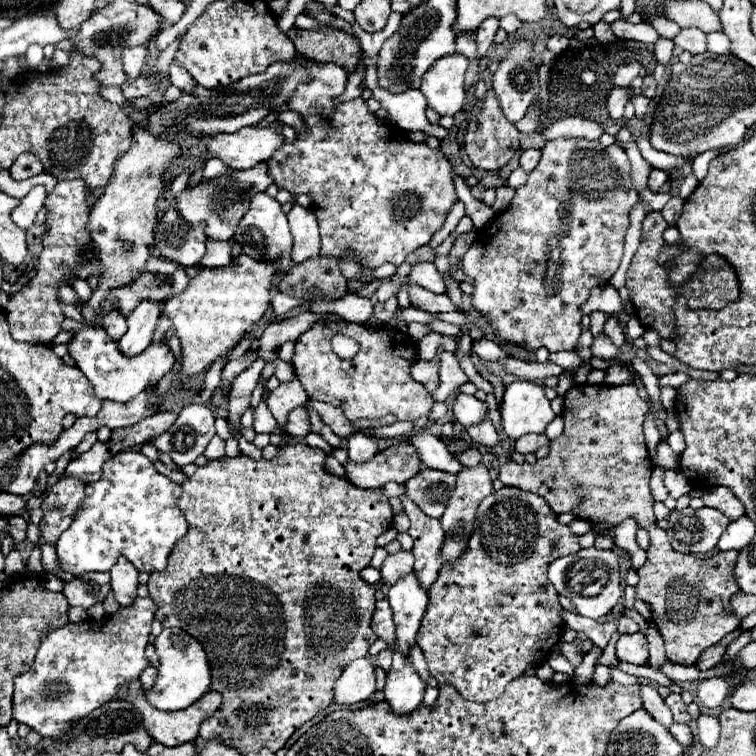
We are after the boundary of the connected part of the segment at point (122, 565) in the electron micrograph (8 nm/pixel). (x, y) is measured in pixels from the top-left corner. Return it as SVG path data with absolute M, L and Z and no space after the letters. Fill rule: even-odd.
M120 558L116 562L116 568L110 570L112 576L112 592L120 606L130 606L136 598L138 588L138 570L130 560Z

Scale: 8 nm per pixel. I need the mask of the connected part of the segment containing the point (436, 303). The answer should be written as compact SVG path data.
M416 284L410 286L410 300L416 306L420 306L422 310L432 312L432 314L434 312L456 312L458 310L446 294L436 294L436 292L430 292L430 290L416 286Z

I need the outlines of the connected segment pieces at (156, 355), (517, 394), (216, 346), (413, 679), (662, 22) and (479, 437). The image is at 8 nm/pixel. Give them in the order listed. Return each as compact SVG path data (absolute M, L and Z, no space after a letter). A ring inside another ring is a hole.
M82 326L82 330L72 334L72 340L66 346L68 346L70 358L84 372L84 376L92 382L94 394L100 400L128 402L136 394L140 394L148 384L156 384L174 366L174 354L166 344L162 344L162 342L150 344L146 348L146 352L142 352L140 356L128 358L120 352L118 342L110 340L102 328Z
M516 380L506 388L500 414L504 434L514 440L532 432L544 434L548 422L556 416L544 388L528 380Z
M242 254L224 268L204 268L190 280L184 292L164 302L162 316L172 322L182 346L184 360L178 372L180 382L204 372L212 362L228 354L246 332L252 330L252 326L270 308L270 288L276 270L276 264L262 264Z
M394 656L392 668L386 674L386 686L382 690L384 700L390 704L394 714L412 712L424 698L426 684L420 680L412 664L404 664L400 656Z
M652 16L652 22L650 22L650 24L652 24L652 26L656 28L656 32L658 32L660 36L664 36L664 38L672 38L672 36L676 36L676 32L680 32L680 26L678 26L676 22L664 18L664 16Z
M484 420L484 424L478 424L478 426L472 426L472 428L466 428L468 434L472 436L474 442L478 444L484 444L484 446L496 446L500 442L500 436L494 428L494 424L490 420Z

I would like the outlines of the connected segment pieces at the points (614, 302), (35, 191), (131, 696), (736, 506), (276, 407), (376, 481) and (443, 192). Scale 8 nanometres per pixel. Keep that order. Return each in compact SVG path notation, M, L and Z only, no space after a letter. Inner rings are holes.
M610 284L594 288L590 292L586 304L582 304L582 314L590 314L590 312L594 311L606 312L606 314L612 314L612 316L620 316L622 329L625 331L629 315L622 308L622 300L620 300L618 292Z
M34 186L18 204L18 208L12 210L12 220L20 226L20 228L30 228L34 224L34 218L38 214L38 210L44 206L44 198L46 198L46 190L44 186Z
M138 678L128 684L128 694L124 696L124 700L126 700L126 702L132 702L132 704L140 710L142 720L144 720L144 728L148 730L148 734L150 734L156 742L166 744L166 746L178 746L178 744L194 742L196 736L198 736L198 728L200 728L202 720L210 718L210 716L220 708L220 704L222 704L222 696L216 694L214 690L208 690L200 700L196 700L192 706L188 706L188 708L180 710L180 712L160 712L160 710L152 708L152 706L144 700L142 684L140 684Z
M712 486L710 490L706 490L702 494L702 500L704 500L706 506L720 510L728 520L738 520L740 516L744 516L744 506L724 486Z
M292 378L288 382L282 382L276 390L272 390L270 398L268 398L268 408L274 414L274 418L278 420L280 426L284 426L284 420L288 416L288 412L300 404L306 404L308 394L302 388L298 378Z
M408 442L394 444L382 452L378 452L372 460L364 464L346 462L346 476L358 488L382 488L388 482L404 484L420 472L420 456L416 448Z
M308 64L312 68L312 80L306 82L306 84L300 84L294 92L294 96L290 98L288 106L290 110L296 110L304 116L306 120L306 132L298 134L298 140L294 144L282 144L276 154L272 154L272 160L268 160L268 170L270 170L270 176L274 178L274 184L278 188L286 188L288 192L292 194L308 194L312 196L312 206L314 206L314 214L318 218L318 224L320 224L320 236L322 236L322 256L342 256L344 250L352 248L354 252L358 252L362 256L362 262L368 264L370 268L376 268L384 262L392 262L396 266L400 266L406 256L410 252L414 252L416 248L420 246L426 246L430 242L430 238L444 226L444 220L452 208L452 204L458 200L456 196L456 190L454 190L454 184L452 184L452 176L450 176L450 162L448 158L444 156L444 152L440 150L432 150L428 148L424 142L410 142L406 138L402 138L402 130L398 130L396 126L384 126L384 124L378 124L376 116L372 112L368 112L366 108L366 102L364 100L350 100L350 102L342 102L338 104L336 102L336 96L340 96L344 92L344 86L346 86L346 70L340 68L338 64Z

